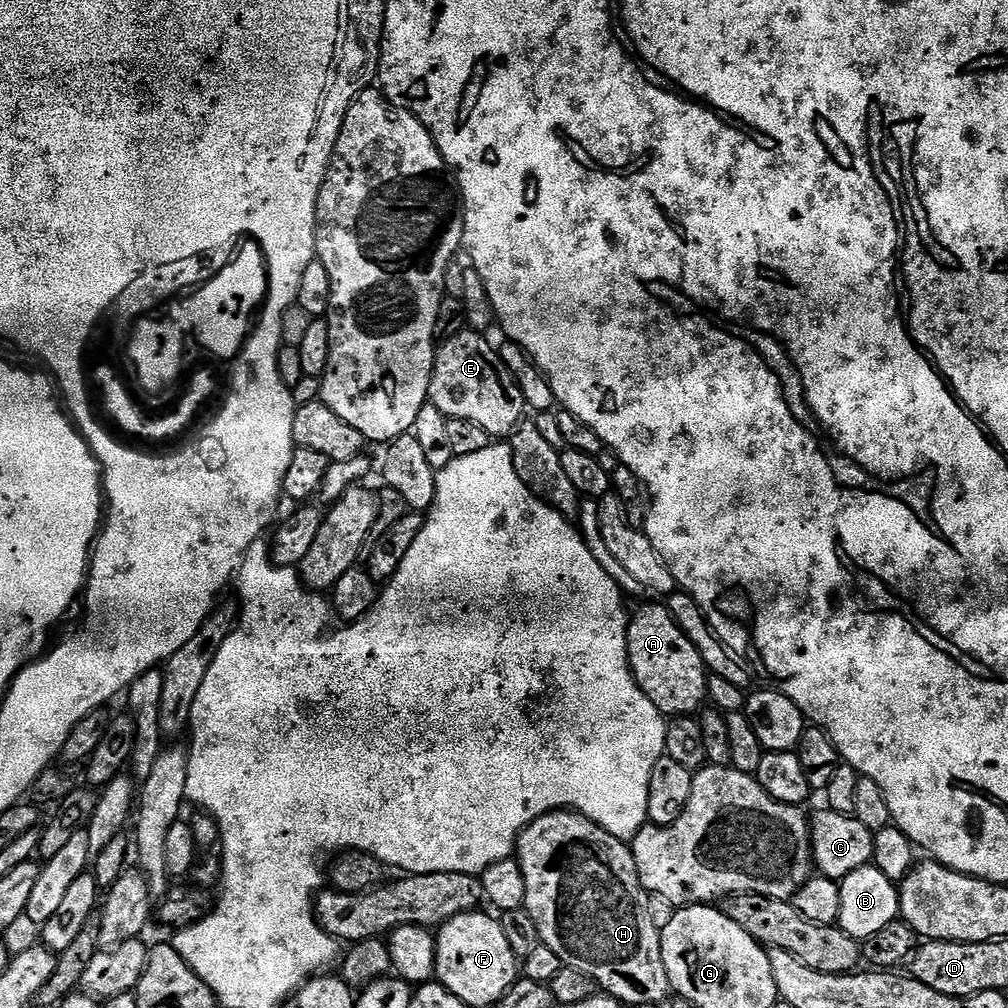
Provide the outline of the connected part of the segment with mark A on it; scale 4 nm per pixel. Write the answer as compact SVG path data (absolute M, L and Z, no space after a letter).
M648 604L631 617L628 626L628 667L642 694L654 702L665 717L691 716L705 707L709 671L697 641L663 604Z

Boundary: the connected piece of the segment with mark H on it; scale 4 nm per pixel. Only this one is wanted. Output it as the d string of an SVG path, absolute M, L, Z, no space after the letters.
M561 810L542 814L521 830L519 836L516 837L514 856L519 860L522 874L526 878L526 902L523 908L530 914L530 918L534 918L534 926L538 926L541 944L550 946L550 950L554 950L554 954L558 954L561 965L574 970L582 970L582 974L590 974L590 978L594 978L597 985L607 995L620 1001L624 1006L628 1006L628 1004L660 1004L664 999L666 999L665 1001L669 999L670 985L666 966L662 962L662 946L660 945L661 929L656 928L654 921L650 918L650 906L648 905L650 893L644 889L638 878L638 866L634 862L634 854L625 841L614 838L614 834L610 834L605 828L598 826L598 822L586 818L581 812Z

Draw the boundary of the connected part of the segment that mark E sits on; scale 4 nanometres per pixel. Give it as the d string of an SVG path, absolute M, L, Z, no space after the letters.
M465 330L443 341L436 350L428 398L449 420L474 422L489 438L508 438L525 419L526 405L514 374L502 362L499 347L488 338L475 330Z

